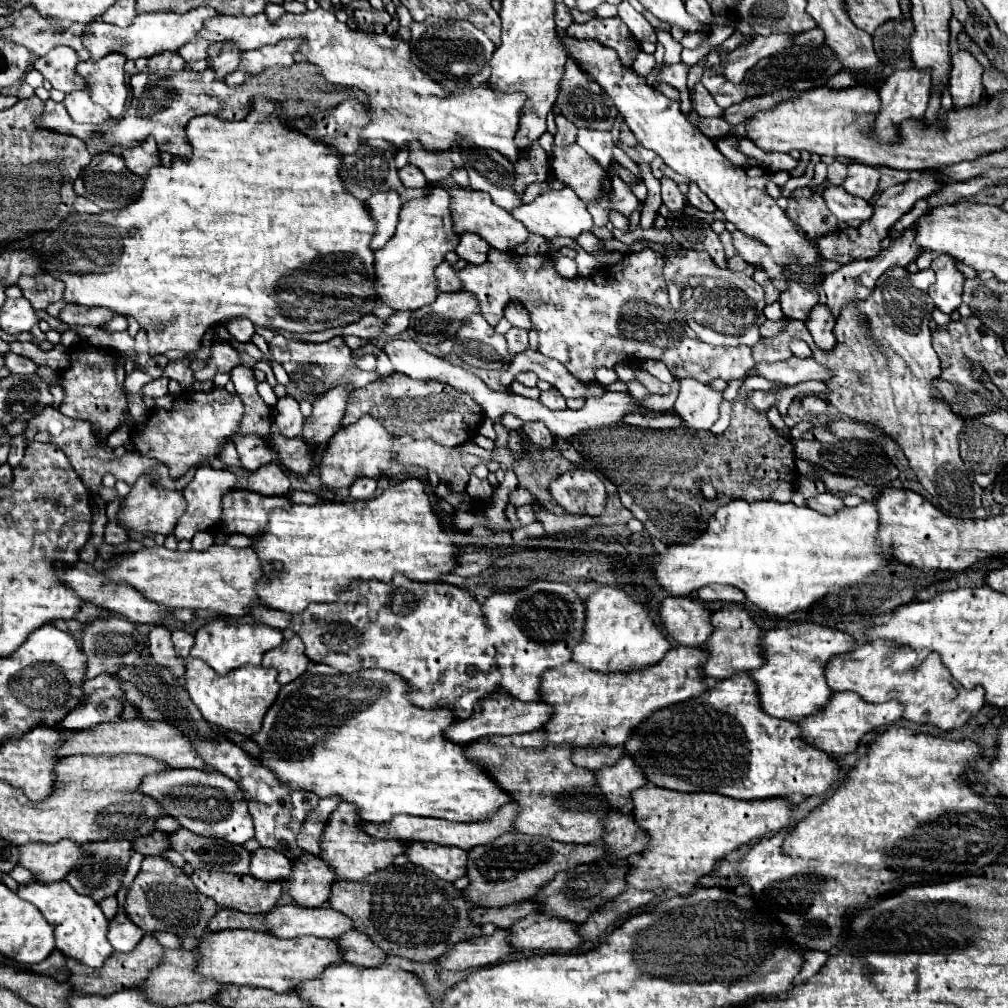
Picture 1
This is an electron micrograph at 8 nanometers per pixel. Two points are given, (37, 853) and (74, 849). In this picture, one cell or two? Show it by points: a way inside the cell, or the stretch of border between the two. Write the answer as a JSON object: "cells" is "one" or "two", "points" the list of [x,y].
{"cells":"one","points":[[42,854]]}

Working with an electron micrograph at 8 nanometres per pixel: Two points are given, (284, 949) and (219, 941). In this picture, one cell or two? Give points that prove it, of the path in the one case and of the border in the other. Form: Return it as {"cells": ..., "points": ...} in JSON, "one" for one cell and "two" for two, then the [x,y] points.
{"cells":"one","points":[[282,946],[256,946]]}

